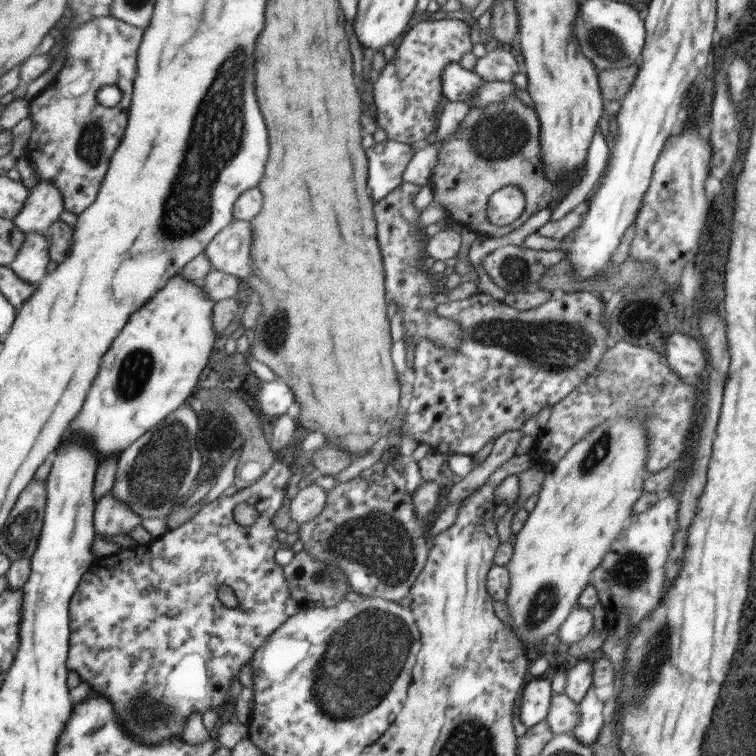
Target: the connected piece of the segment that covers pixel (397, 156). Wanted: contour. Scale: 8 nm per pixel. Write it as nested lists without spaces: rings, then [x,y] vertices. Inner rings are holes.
[[[395,140],[369,148],[369,192],[373,192],[373,200],[385,198],[403,182],[403,172],[411,158],[411,146]]]

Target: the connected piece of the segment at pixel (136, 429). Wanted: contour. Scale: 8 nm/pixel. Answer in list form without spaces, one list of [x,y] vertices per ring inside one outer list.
[[[183,274],[173,276],[169,284],[145,306],[133,320],[129,320],[129,328],[121,332],[117,344],[113,344],[113,352],[105,356],[105,368],[101,368],[101,376],[97,376],[97,384],[93,384],[93,392],[89,392],[89,404],[85,404],[85,412],[81,412],[81,420],[73,424],[71,432],[83,432],[91,436],[101,452],[101,462],[113,456],[119,456],[135,444],[141,436],[153,430],[157,424],[167,420],[169,414],[179,410],[187,398],[193,396],[195,388],[201,384],[201,372],[207,368],[215,342],[215,306],[205,286],[199,286],[185,278]]]

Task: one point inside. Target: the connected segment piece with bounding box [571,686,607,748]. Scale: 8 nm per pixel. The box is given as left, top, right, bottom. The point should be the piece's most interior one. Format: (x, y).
(591, 710)

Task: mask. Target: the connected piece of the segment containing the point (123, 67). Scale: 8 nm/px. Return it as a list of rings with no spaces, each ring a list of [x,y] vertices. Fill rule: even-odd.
[[[113,14],[81,26],[69,34],[71,40],[65,48],[65,68],[29,102],[29,116],[35,120],[35,130],[25,156],[37,166],[43,180],[49,180],[63,192],[67,212],[73,212],[75,216],[83,216],[97,200],[103,180],[113,166],[113,156],[125,140],[127,124],[131,120],[133,82],[145,34],[145,30],[131,26]],[[103,86],[117,86],[121,90],[123,100],[115,108],[105,108],[97,100]]]

